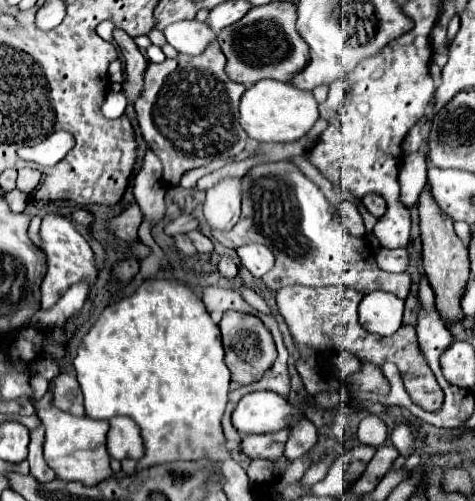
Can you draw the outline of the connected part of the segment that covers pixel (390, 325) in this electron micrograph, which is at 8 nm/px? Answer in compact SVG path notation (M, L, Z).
M372 292L358 306L358 322L364 330L378 336L392 336L402 324L404 300L388 292Z

